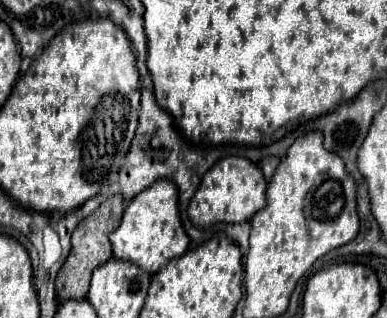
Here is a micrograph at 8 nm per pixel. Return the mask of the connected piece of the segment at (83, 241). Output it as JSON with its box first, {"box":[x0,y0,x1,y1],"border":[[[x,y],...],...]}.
{"box":[56,195,124,301],"border":[[[114,195],[114,197],[108,197],[92,215],[88,215],[84,221],[80,221],[80,225],[72,233],[72,251],[70,251],[66,263],[62,265],[62,269],[58,271],[58,277],[56,277],[56,289],[58,289],[60,301],[86,299],[92,271],[98,265],[112,259],[112,243],[108,237],[120,225],[122,213],[124,213],[124,197]]]}

